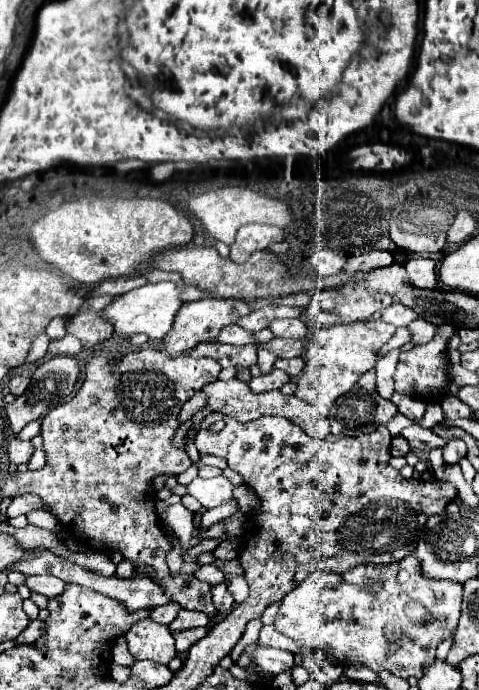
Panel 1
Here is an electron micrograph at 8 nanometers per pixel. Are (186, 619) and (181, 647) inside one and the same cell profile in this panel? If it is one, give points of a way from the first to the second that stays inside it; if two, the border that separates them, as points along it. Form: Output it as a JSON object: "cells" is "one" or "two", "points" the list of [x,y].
{"cells":"two","points":[[172,632],[187,631],[188,629],[195,629],[196,627],[203,626],[210,627]]}

